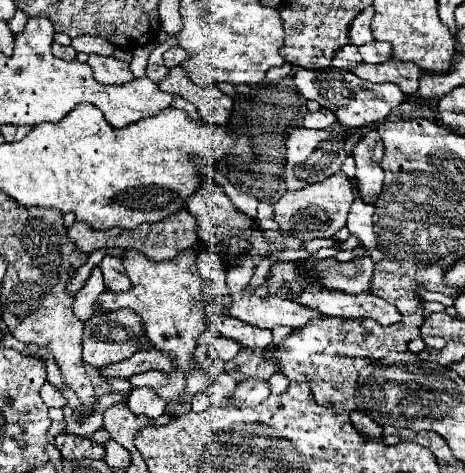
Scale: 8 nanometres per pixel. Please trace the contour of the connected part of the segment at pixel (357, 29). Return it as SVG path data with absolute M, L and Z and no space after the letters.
M372 6L366 8L362 14L358 14L358 18L354 18L352 26L350 26L350 42L356 46L368 44L374 40L372 30L370 30L370 22L372 22Z

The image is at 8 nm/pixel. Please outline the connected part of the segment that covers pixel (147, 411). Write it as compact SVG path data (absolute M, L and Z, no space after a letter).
M134 388L128 396L128 408L134 414L144 414L148 418L158 418L164 414L166 400L162 400L154 390L150 388Z

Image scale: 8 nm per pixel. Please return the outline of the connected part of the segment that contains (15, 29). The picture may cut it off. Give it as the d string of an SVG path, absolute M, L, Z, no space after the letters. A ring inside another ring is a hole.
M18 10L18 12L16 12L16 16L8 22L8 26L10 26L12 34L16 36L16 34L20 34L20 32L22 32L22 28L26 26L26 22L28 22L28 16L26 16L26 14L22 14L22 10Z

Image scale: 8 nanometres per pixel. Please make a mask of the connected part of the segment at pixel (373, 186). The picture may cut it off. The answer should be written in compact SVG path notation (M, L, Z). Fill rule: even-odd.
M370 130L362 136L362 140L354 146L352 156L356 160L356 182L358 190L364 196L364 202L372 202L370 198L378 196L382 190L384 174L380 168L380 160L384 156L384 146L380 134Z

